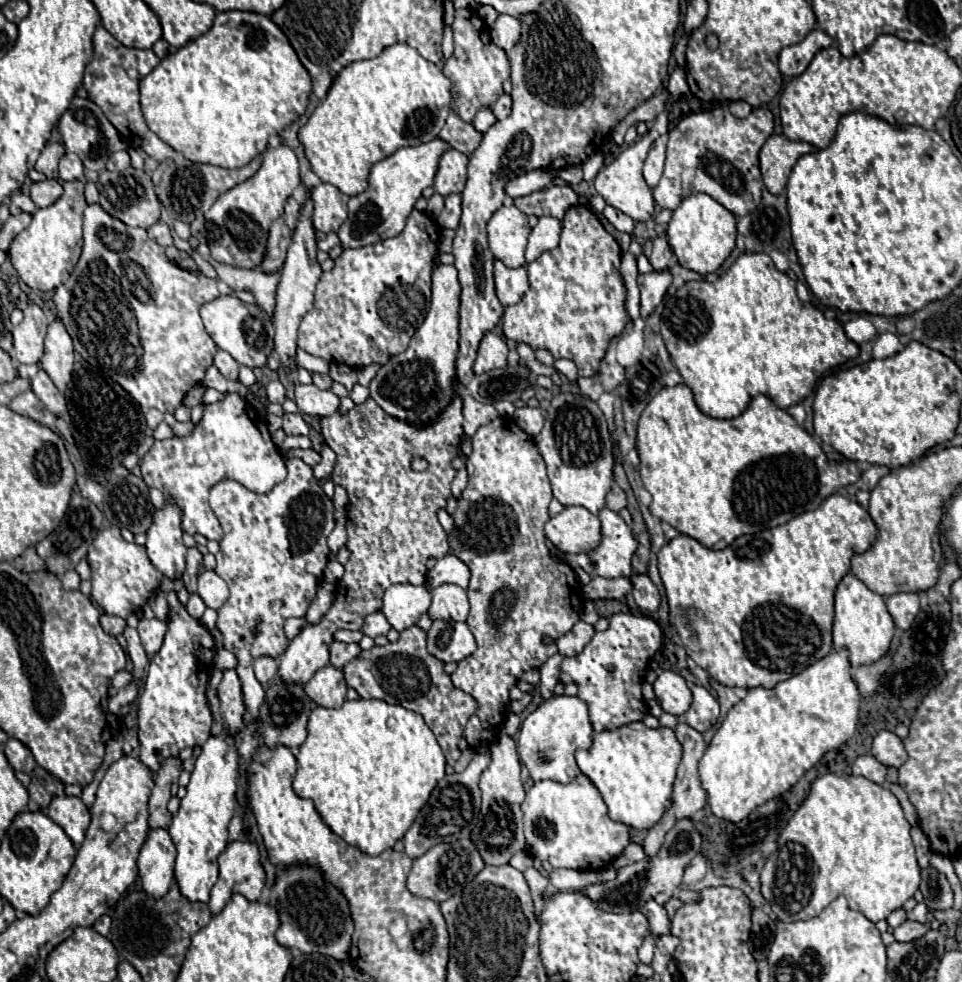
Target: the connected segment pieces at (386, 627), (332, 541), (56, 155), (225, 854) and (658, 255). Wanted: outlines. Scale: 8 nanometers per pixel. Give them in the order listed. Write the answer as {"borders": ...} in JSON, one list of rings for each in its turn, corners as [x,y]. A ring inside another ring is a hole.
{"borders":[[[[379,610],[373,614],[368,615],[362,627],[362,633],[368,635],[368,637],[376,637],[376,635],[386,635],[390,630],[390,624],[388,623],[384,614]]],[[[338,517],[336,529],[328,535],[328,547],[330,547],[330,559],[336,559],[336,553],[344,547],[346,543],[346,527],[344,527],[344,517]]],[[[48,143],[36,161],[36,171],[44,173],[48,179],[58,179],[58,161],[66,153],[62,143]]],[[[232,841],[226,845],[226,849],[222,851],[222,855],[218,857],[218,865],[220,865],[220,875],[216,885],[212,887],[210,893],[210,909],[212,913],[220,913],[224,909],[224,905],[228,903],[228,897],[232,893],[242,893],[246,899],[254,901],[260,897],[264,885],[266,885],[266,873],[264,867],[260,863],[260,849],[256,841]]],[[[666,235],[656,237],[656,239],[654,239],[654,251],[652,251],[652,255],[650,255],[652,267],[658,269],[658,271],[660,271],[660,269],[666,269],[670,257],[672,257],[672,247],[670,247]]]]}

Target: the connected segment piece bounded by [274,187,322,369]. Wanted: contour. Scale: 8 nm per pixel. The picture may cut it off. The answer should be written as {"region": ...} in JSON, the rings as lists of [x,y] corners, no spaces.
{"region":[[[310,187],[304,189],[306,191],[306,201],[302,205],[300,211],[300,221],[294,229],[292,235],[292,245],[288,247],[288,257],[284,263],[284,273],[280,275],[280,283],[278,283],[278,291],[276,291],[276,309],[274,309],[274,327],[276,327],[276,337],[274,337],[274,347],[276,353],[282,361],[284,367],[294,367],[294,357],[296,357],[296,331],[300,325],[302,315],[306,315],[306,311],[310,311],[312,303],[314,303],[314,287],[322,275],[320,263],[316,259],[316,251],[318,251],[318,239],[316,239],[316,229],[310,223],[310,215],[314,209],[314,203],[310,203]]]}

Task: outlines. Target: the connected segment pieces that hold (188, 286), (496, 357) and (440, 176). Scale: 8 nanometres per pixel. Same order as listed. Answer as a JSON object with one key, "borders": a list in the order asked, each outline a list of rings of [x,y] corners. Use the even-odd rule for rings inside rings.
{"borders":[[[[88,205],[84,211],[84,247],[72,277],[68,283],[62,283],[54,291],[54,305],[66,331],[70,331],[74,351],[78,351],[82,359],[86,359],[92,367],[98,367],[104,375],[110,375],[110,379],[114,379],[124,391],[128,391],[142,409],[156,407],[162,413],[174,413],[184,395],[194,385],[200,385],[204,381],[206,369],[212,365],[216,343],[204,329],[200,307],[204,303],[210,303],[210,299],[218,299],[218,281],[208,279],[202,273],[186,271],[168,261],[164,247],[154,243],[146,235],[146,229],[124,225],[120,219],[110,217],[100,205]],[[86,269],[96,271],[88,275],[88,285],[82,283]],[[96,293],[104,293],[104,311],[102,299],[100,303],[96,303],[94,299]]],[[[486,333],[480,343],[480,349],[478,349],[474,373],[486,373],[496,367],[506,367],[506,363],[508,363],[506,341],[496,333]]],[[[450,149],[442,155],[438,173],[434,179],[434,191],[442,197],[452,193],[462,193],[466,185],[466,165],[468,157],[456,149]]]]}

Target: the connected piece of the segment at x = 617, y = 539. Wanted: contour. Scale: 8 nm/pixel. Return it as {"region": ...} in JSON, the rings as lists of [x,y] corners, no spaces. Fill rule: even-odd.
{"region":[[[604,507],[600,513],[598,513],[598,519],[602,523],[602,543],[598,545],[596,551],[592,553],[582,553],[582,555],[566,555],[566,563],[576,569],[576,567],[582,567],[590,577],[628,577],[632,567],[630,567],[630,561],[632,561],[632,555],[636,553],[638,549],[638,543],[632,535],[632,529],[630,525],[626,525],[626,521],[616,513],[616,511],[610,511],[608,507]]]}

